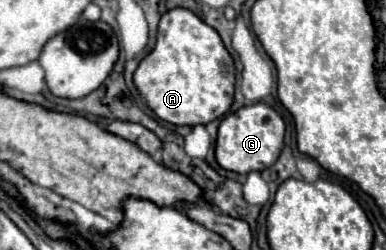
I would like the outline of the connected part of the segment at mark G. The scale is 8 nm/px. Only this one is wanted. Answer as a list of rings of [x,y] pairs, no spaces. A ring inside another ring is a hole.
[[[257,102],[251,106],[243,106],[233,114],[227,114],[221,120],[219,134],[217,134],[217,146],[215,146],[215,158],[221,168],[249,174],[253,170],[265,170],[269,168],[281,154],[285,140],[285,122],[283,118],[267,104]]]

